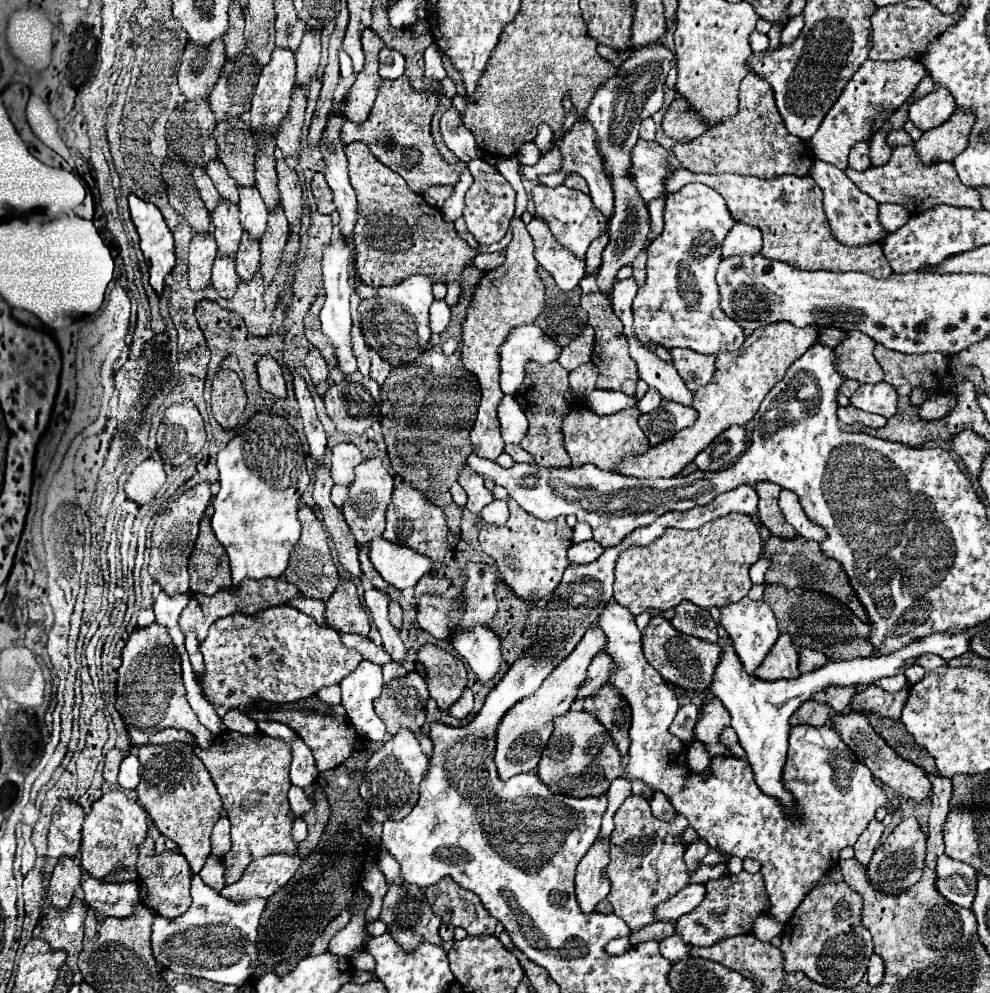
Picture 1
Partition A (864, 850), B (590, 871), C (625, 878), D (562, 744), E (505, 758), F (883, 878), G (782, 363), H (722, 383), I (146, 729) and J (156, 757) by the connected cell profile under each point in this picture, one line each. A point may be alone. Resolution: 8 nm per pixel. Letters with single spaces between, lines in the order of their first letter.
A
B
C
D
E
F
G H
I
J

